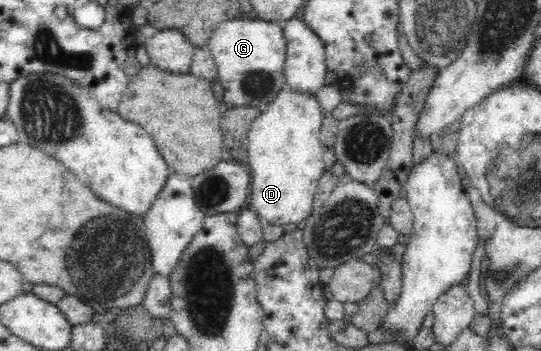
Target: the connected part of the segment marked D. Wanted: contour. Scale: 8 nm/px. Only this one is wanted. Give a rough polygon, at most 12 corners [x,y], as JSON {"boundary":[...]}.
{"boundary":[[288,87],[251,123],[247,206],[310,215],[326,147],[316,96]]}

